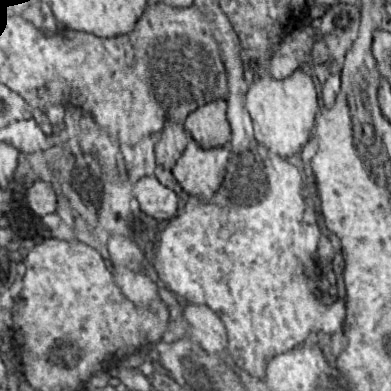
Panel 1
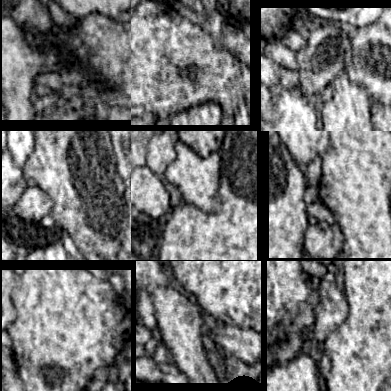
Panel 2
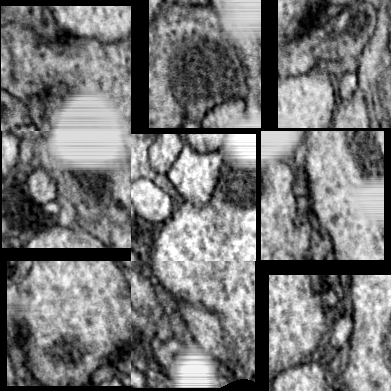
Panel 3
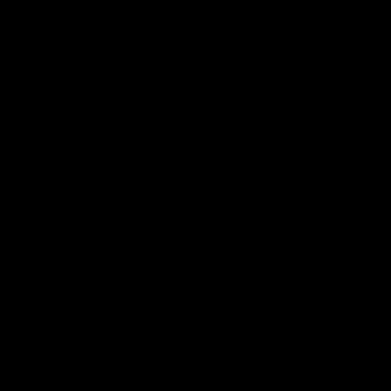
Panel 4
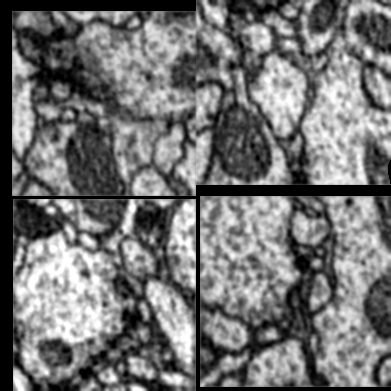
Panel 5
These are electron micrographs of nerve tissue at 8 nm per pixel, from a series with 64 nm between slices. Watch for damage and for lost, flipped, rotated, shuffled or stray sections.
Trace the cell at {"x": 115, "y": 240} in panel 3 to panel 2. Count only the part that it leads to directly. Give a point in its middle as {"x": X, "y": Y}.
{"x": 149, "y": 274}

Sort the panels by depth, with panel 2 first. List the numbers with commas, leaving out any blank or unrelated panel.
2, 5, 3, 1

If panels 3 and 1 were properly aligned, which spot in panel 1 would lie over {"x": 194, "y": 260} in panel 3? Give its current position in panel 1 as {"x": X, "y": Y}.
{"x": 199, "y": 257}

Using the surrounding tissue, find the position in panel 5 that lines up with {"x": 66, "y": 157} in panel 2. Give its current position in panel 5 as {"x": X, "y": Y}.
{"x": 67, "y": 154}

